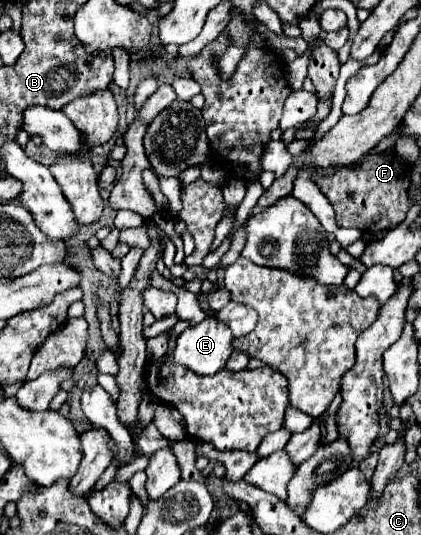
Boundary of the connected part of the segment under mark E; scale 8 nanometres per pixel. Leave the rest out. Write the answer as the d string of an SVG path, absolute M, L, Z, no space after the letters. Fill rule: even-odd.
M206 317L202 323L184 329L174 347L174 361L186 365L198 375L218 373L232 353L232 331L216 317Z

